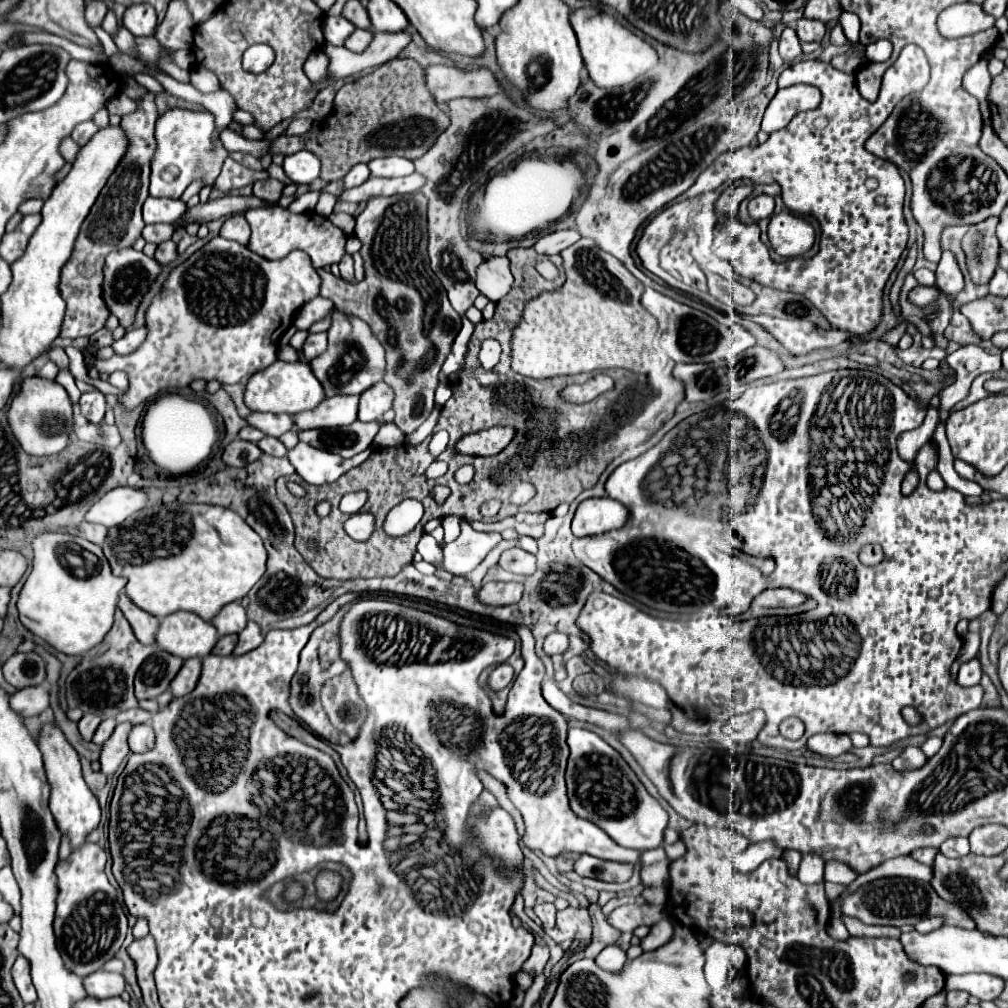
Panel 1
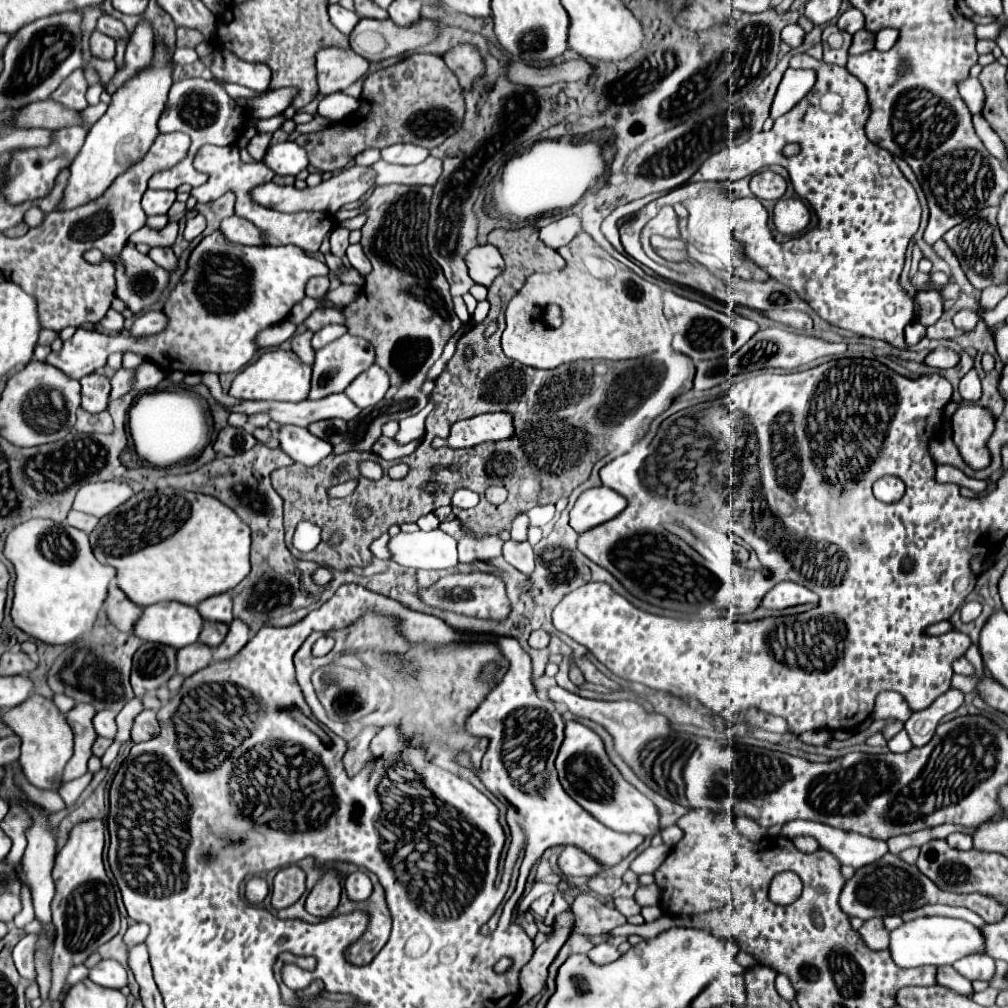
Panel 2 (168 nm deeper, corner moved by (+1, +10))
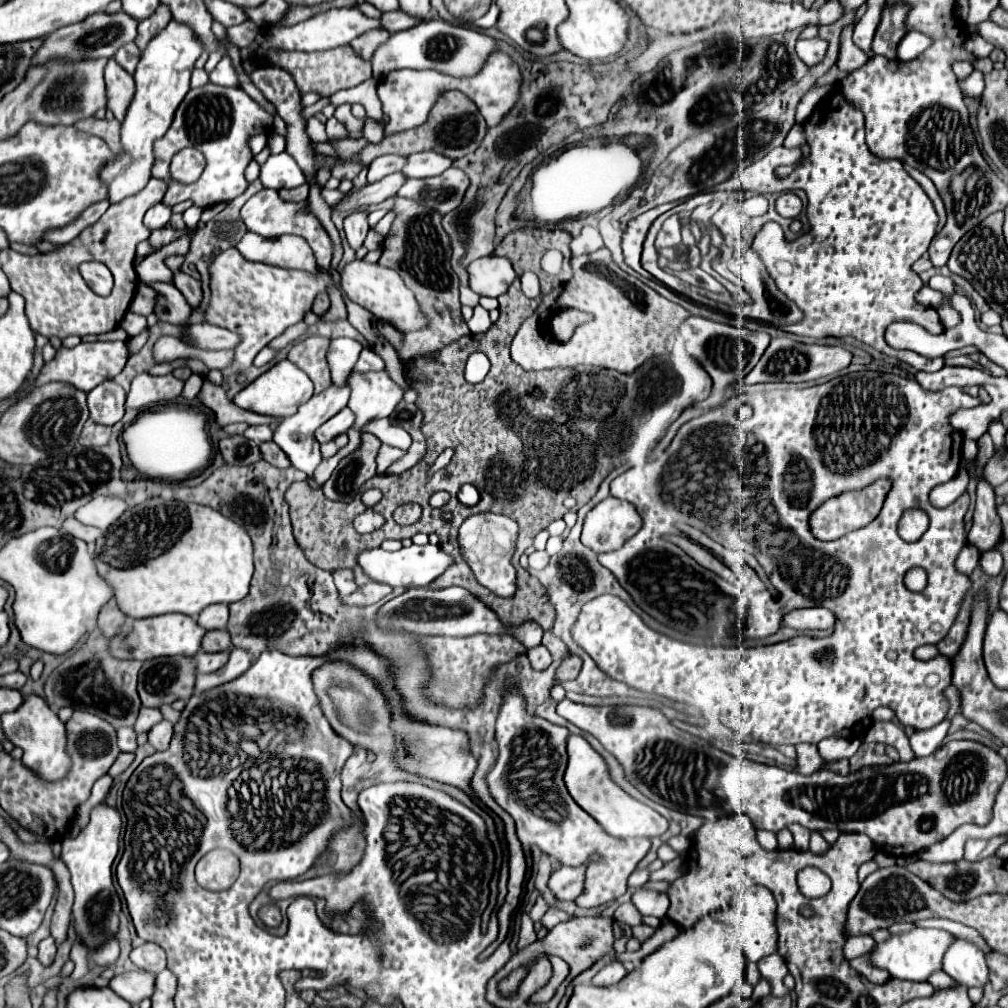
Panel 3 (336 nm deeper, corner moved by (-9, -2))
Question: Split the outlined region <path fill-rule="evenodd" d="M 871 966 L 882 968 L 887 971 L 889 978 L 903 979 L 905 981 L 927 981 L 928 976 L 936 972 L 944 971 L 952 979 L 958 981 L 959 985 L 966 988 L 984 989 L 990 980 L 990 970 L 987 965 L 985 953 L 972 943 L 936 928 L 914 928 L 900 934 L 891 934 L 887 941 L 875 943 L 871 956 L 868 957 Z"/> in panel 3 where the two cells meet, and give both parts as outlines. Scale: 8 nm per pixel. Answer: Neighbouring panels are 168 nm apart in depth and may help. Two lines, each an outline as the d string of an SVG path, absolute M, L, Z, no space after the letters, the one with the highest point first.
M914 928L900 934L891 934L887 941L875 943L868 961L871 966L887 971L889 978L903 979L905 981L927 981L928 976L943 971L943 954L955 935L936 928Z
M957 936L943 954L943 971L966 988L984 989L990 980L985 953Z

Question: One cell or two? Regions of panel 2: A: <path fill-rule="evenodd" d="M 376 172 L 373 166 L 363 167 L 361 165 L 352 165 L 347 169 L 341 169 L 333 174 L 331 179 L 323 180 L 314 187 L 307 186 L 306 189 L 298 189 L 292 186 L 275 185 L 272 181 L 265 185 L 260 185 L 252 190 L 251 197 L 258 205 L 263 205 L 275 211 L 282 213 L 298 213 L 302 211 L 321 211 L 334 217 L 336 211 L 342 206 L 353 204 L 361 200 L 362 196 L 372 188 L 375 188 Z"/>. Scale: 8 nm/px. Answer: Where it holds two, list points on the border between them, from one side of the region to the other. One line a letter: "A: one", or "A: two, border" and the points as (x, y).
A: one

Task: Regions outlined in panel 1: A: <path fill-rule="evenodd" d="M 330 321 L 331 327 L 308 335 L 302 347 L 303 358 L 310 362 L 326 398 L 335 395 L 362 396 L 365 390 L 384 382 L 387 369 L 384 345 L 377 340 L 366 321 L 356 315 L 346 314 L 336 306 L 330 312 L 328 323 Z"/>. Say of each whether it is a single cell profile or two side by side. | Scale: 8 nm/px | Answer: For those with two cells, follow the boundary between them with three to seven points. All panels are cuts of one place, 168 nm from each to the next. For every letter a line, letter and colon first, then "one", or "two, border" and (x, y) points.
A: two, border (325, 330), (327, 334), (325, 351), (309, 361)

